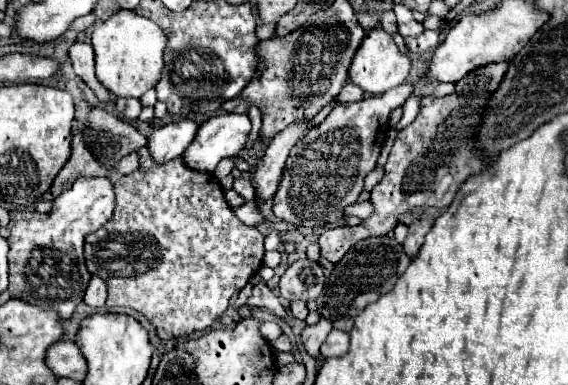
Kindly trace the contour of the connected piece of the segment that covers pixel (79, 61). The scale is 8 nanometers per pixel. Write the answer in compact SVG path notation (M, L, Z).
M74 42L70 48L70 60L74 66L74 72L90 86L90 90L98 96L100 102L108 102L112 100L112 94L98 82L96 74L94 74L94 50L88 42Z

